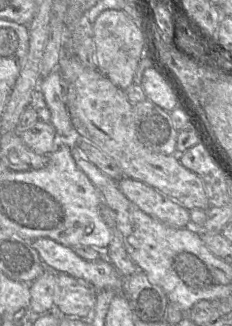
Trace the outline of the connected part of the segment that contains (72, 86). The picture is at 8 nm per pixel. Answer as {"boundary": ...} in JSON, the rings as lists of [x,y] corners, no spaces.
{"boundary":[[[71,56],[69,58],[61,58],[61,75],[63,78],[63,88],[64,88],[64,82],[69,83],[68,86],[68,93],[67,93],[67,108],[70,114],[70,118],[73,124],[73,127],[77,131],[77,133],[84,139],[88,140],[89,142],[93,143],[96,145],[100,150],[102,150],[105,154],[107,154],[109,157],[111,157],[117,164],[118,166],[122,169],[124,175],[126,177],[141,181],[150,187],[156,189],[160,193],[164,194],[165,196],[169,197],[170,199],[178,202],[181,204],[184,208],[186,208],[188,211],[192,209],[203,209],[207,211],[210,208],[210,204],[208,201],[208,197],[206,195],[206,190],[205,190],[205,184],[202,180],[202,178],[196,174],[195,172],[187,169],[184,167],[179,160],[179,153],[173,154],[173,155],[165,155],[162,153],[154,152],[150,149],[148,149],[138,138],[137,136],[137,131],[135,127],[135,122],[134,122],[134,105],[128,100],[125,91],[123,89],[120,89],[117,87],[115,84],[113,84],[109,78],[104,76],[97,68],[88,68],[85,67],[80,60],[75,56]]]}

